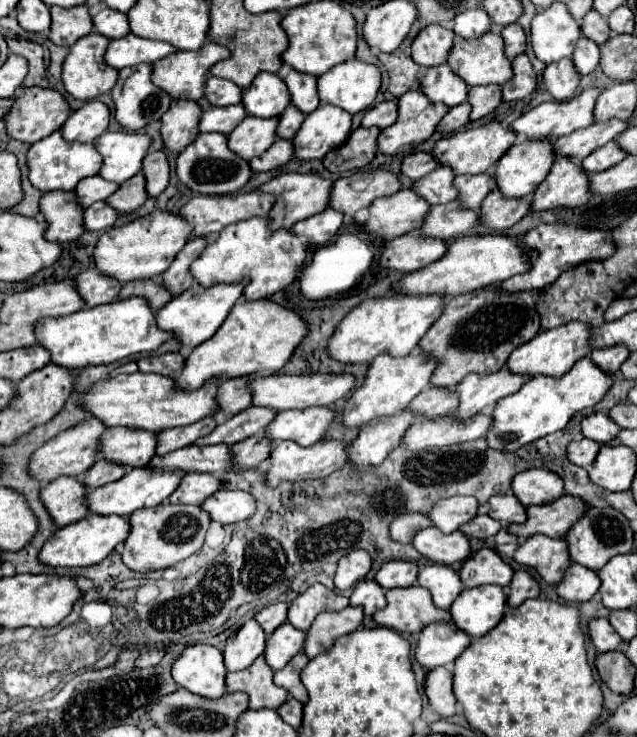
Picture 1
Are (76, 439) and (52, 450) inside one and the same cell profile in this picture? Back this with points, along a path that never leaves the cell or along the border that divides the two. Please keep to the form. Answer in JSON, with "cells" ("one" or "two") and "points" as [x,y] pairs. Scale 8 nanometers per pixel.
{"cells":"one","points":[[64,443]]}

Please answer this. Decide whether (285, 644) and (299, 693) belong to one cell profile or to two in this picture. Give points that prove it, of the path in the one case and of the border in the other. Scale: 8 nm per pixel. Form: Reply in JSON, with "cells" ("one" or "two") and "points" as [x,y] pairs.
{"cells":"two","points":[[274,672],[281,670],[297,653],[302,652]]}

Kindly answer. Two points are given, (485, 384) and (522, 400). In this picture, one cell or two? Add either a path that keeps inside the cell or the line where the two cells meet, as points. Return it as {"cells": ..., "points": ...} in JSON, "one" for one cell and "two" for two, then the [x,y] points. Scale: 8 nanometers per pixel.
{"cells":"two","points":[[491,413],[492,408],[495,408],[495,405],[501,399],[519,391],[530,378]]}

